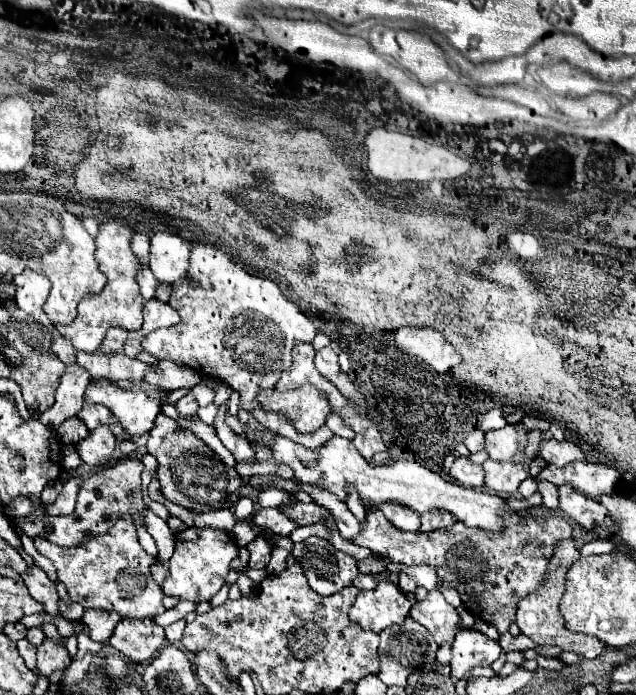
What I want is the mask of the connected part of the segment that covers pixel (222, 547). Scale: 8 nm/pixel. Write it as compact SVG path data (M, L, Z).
M188 527L176 534L174 556L170 558L170 574L166 576L162 590L166 596L174 596L178 600L190 600L194 604L208 602L224 586L232 560L238 556L238 546L226 532L210 527Z

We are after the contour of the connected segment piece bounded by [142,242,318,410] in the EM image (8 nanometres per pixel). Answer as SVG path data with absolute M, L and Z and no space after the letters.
M204 242L194 244L188 280L174 284L170 306L182 320L176 326L150 332L142 342L144 350L228 384L240 392L244 410L258 408L258 392L274 388L280 372L290 370L294 342L312 342L318 334L310 318L282 294L276 282L248 274L226 252Z

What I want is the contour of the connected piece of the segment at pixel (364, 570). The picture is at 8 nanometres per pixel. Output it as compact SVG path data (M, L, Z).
M366 558L366 560L358 560L358 570L360 574L378 574L384 572L384 564L380 560Z

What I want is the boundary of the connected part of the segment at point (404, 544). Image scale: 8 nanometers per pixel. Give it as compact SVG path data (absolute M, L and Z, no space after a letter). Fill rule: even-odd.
M368 508L368 522L362 524L362 532L352 542L366 546L392 562L434 566L442 588L454 588L464 606L478 620L488 622L500 634L506 634L514 622L518 602L542 588L550 558L554 556L554 546L566 538L572 538L572 526L564 518L550 514L528 518L524 524L510 516L506 520L506 530L502 532L468 528L462 522L436 532L402 532L392 526L378 508Z

